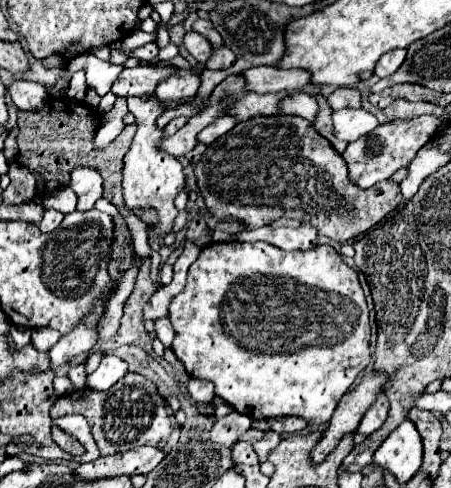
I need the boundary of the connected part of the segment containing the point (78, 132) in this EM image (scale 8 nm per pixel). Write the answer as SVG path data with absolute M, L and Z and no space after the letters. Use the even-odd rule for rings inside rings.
M66 98L48 100L46 108L34 112L18 112L20 132L16 136L18 156L16 162L26 166L36 176L36 192L38 196L46 196L56 188L70 184L70 170L78 166L90 166L100 170L104 178L104 198L108 198L118 208L126 208L122 200L122 158L128 152L136 126L126 126L122 134L104 150L94 150L92 140L100 126L100 118L88 106L76 104Z

